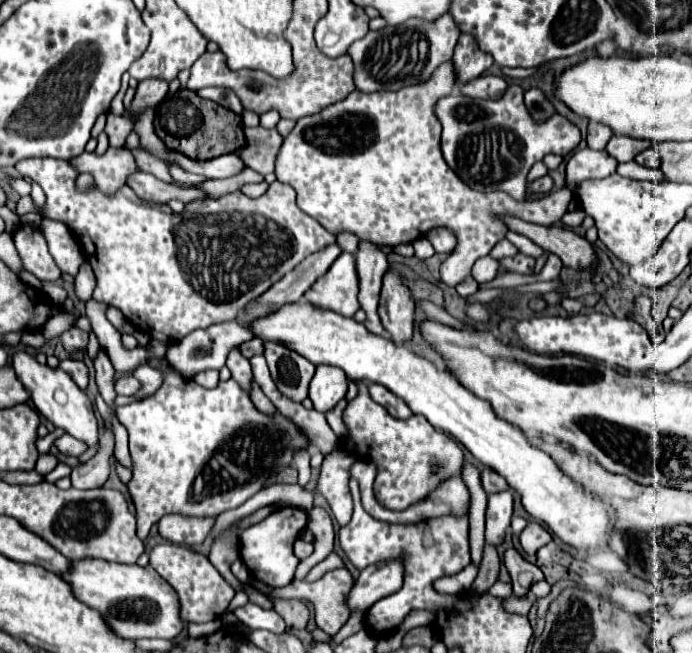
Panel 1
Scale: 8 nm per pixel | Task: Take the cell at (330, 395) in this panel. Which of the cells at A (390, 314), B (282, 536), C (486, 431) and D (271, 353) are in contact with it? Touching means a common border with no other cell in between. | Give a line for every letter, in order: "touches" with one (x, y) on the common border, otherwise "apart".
A: apart
B: apart
C: touches (338, 368)
D: touches (310, 381)

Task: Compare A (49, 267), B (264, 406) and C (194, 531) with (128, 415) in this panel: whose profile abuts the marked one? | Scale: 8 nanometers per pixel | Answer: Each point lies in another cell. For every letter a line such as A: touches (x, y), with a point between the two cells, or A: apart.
A: apart
B: touches (258, 408)
C: touches (185, 515)

